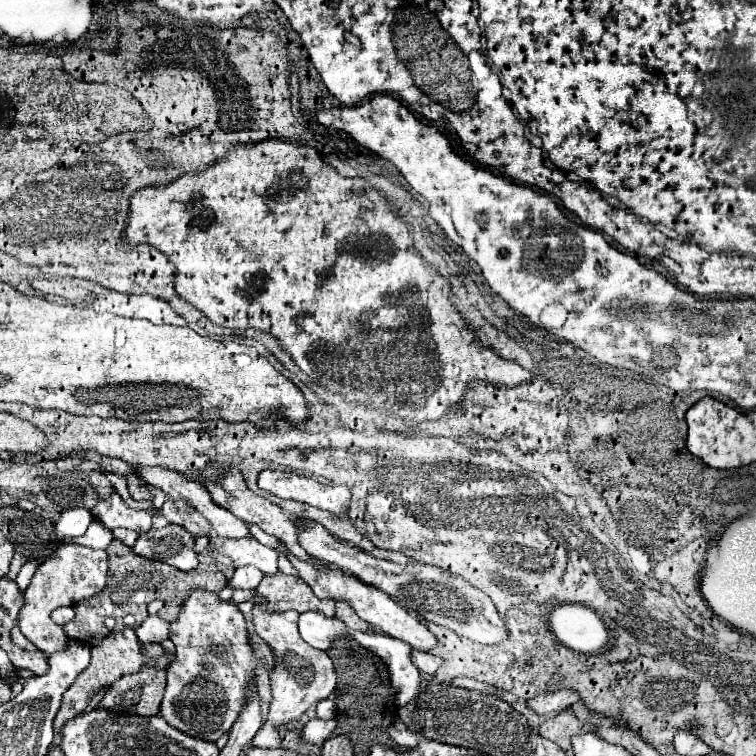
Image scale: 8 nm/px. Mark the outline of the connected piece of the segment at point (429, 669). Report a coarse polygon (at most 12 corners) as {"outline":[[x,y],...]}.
{"outline":[[412,652],[412,664],[424,674],[434,674],[442,660],[430,652]]}

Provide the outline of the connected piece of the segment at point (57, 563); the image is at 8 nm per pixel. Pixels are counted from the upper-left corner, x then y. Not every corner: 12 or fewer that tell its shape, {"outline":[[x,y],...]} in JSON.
{"outline":[[66,544],[26,588],[20,632],[46,656],[68,636],[50,618],[106,588],[106,552]]}

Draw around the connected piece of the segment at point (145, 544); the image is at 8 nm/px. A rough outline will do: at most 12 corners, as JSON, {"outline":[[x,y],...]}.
{"outline":[[176,524],[144,532],[142,558],[178,570],[198,566],[194,538]]}

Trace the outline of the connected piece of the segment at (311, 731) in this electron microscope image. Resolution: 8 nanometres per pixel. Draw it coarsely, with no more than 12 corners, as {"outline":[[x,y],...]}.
{"outline":[[310,720],[300,732],[304,744],[322,744],[334,720]]}

